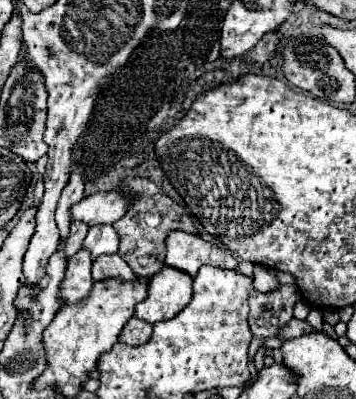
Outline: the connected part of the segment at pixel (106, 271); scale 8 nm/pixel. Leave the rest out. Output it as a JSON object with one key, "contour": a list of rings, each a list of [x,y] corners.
{"contour":[[[110,254],[110,256],[100,256],[94,264],[92,264],[92,278],[96,282],[108,280],[108,278],[118,278],[124,282],[132,282],[136,280],[134,272],[130,270],[130,266],[118,256],[118,254]]]}

